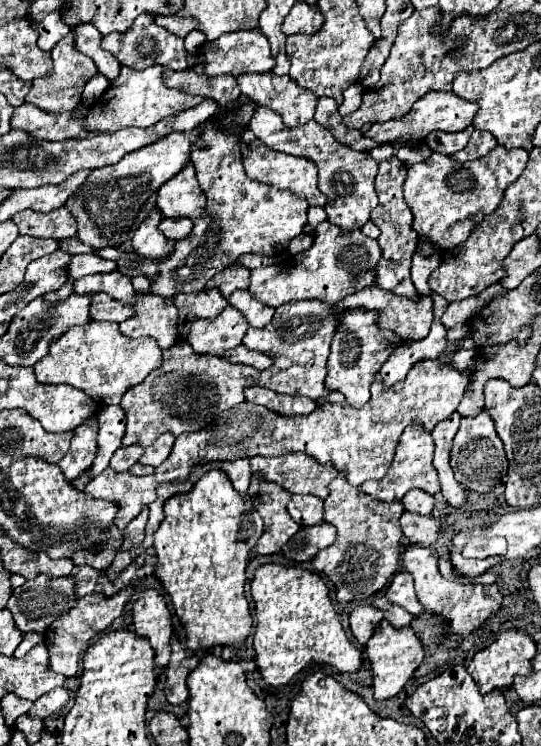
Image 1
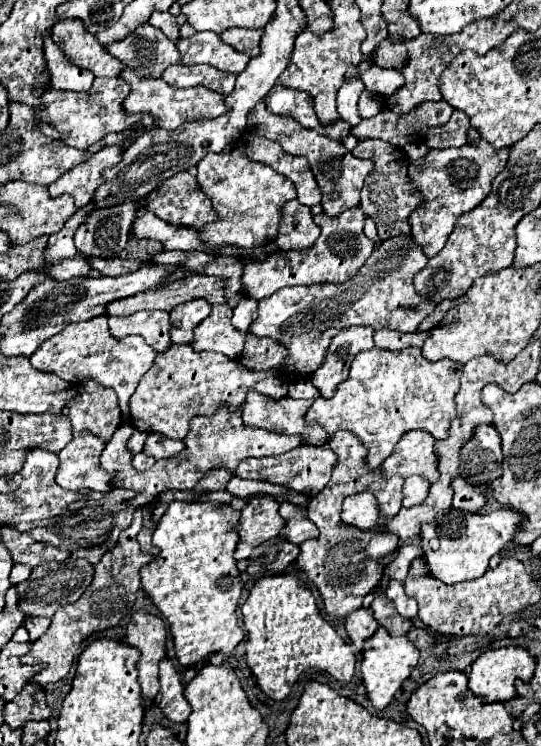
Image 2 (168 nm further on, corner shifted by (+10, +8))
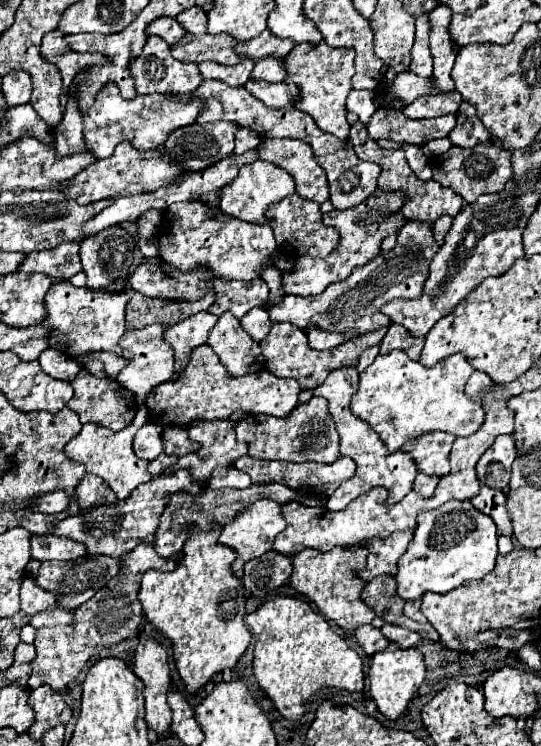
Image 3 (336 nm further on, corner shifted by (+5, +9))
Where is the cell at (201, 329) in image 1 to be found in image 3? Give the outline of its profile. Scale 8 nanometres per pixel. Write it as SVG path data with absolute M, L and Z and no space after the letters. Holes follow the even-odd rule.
M225 313L211 329L207 345L215 351L221 363L227 367L231 377L243 377L265 369L265 357L261 355L259 343L253 341L237 317Z

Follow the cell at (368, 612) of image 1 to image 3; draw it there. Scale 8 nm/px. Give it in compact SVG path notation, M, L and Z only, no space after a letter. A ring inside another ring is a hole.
M361 625L357 631L355 631L355 637L359 641L359 645L363 647L363 651L367 655L375 655L379 653L381 649L387 649L389 641L385 639L385 635L381 633L381 629L375 629L373 625Z

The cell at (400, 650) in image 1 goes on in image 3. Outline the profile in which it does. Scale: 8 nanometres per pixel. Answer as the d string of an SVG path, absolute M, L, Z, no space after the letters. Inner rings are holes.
M389 643L387 649L379 651L371 659L369 693L377 709L391 721L399 719L405 713L411 699L417 697L417 691L423 681L425 681L425 663L423 663L423 655L417 649L399 649L397 643Z

